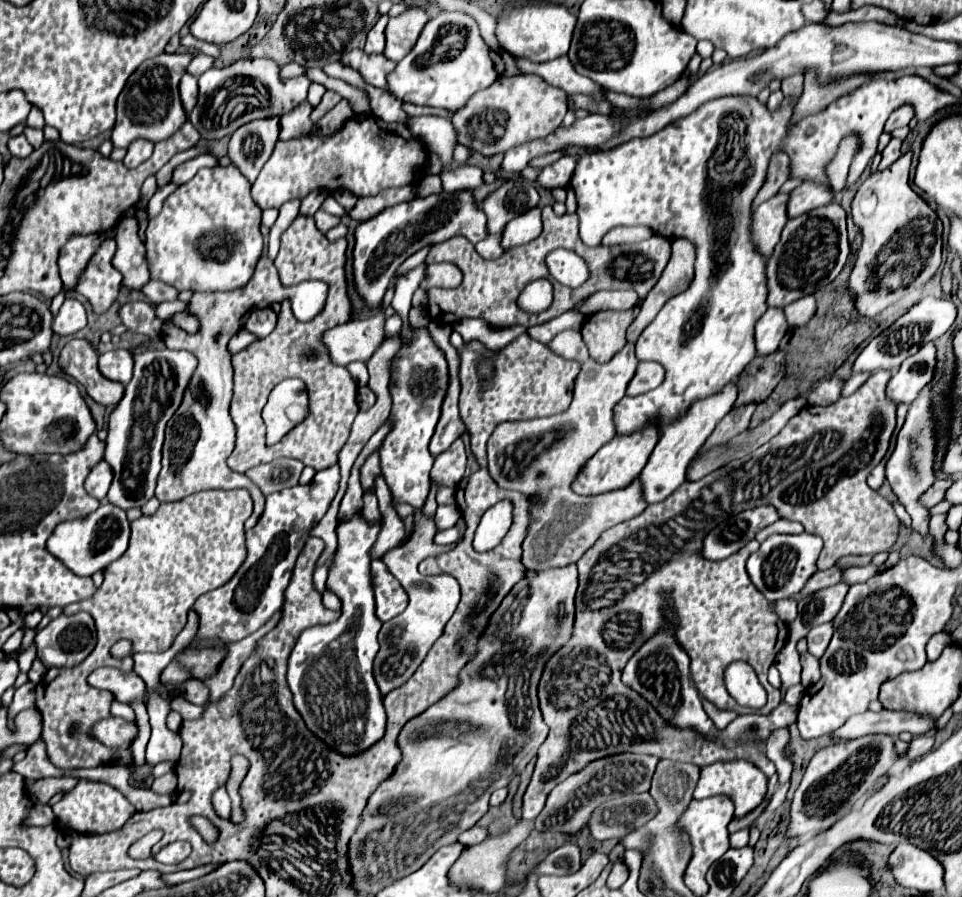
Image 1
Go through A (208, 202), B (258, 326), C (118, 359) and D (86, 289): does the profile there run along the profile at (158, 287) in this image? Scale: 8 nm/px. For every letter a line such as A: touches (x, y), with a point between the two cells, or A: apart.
A: touches (166, 283)
B: apart
C: apart
D: apart

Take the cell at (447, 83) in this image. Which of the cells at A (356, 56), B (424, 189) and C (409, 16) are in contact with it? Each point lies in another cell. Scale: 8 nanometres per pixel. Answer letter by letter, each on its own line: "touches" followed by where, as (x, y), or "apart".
A: touches (389, 74)
B: apart
C: touches (417, 40)

